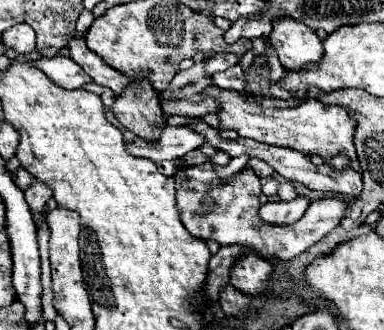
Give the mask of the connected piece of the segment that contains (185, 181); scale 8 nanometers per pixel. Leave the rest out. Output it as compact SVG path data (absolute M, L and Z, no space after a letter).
M210 162L190 168L180 168L176 172L176 200L182 214L182 222L186 230L202 240L216 240L220 246L230 244L246 244L254 250L276 256L278 260L292 260L294 256L302 254L306 248L310 248L314 242L324 238L332 228L340 224L340 220L346 216L346 210L356 200L346 198L324 198L318 202L312 202L306 210L306 214L292 226L268 226L262 224L258 218L260 208L260 178L250 170L244 168L238 172L230 184L220 184L218 176L214 174L214 168Z

